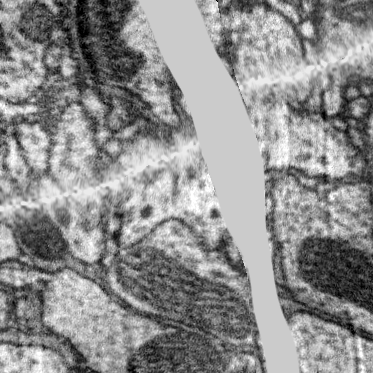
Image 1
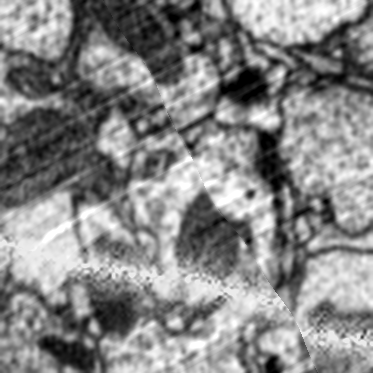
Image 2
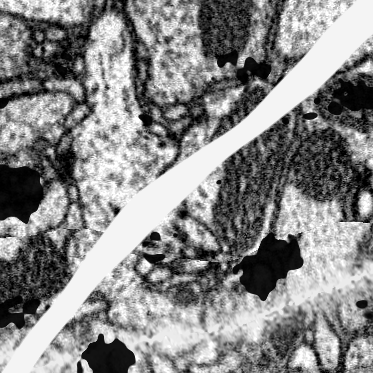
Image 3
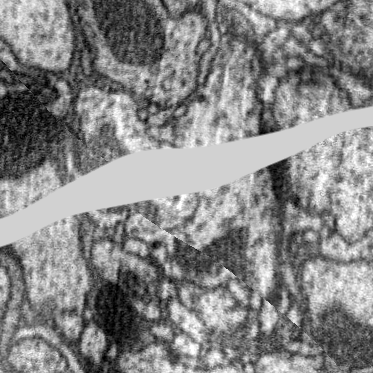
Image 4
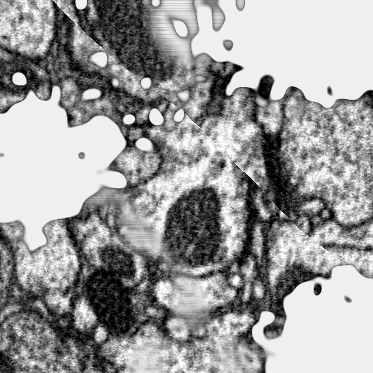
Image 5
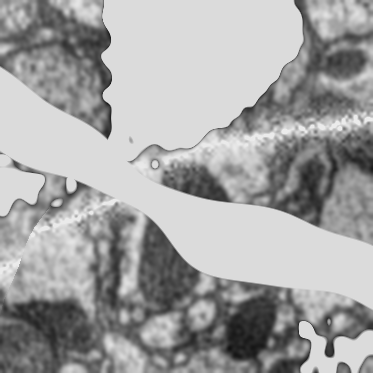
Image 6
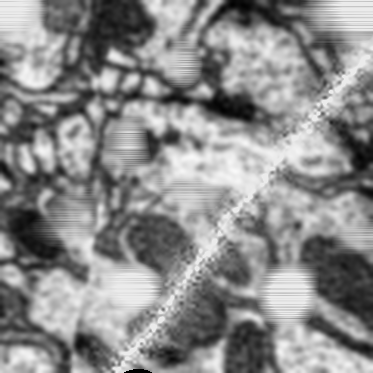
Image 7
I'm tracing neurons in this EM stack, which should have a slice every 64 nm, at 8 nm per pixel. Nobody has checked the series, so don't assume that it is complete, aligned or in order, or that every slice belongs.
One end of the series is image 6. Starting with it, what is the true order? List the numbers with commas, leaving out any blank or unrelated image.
6, 2, 5, 4, 7, 1, 3

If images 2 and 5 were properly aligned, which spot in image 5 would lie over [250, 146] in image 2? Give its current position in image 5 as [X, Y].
[248, 144]

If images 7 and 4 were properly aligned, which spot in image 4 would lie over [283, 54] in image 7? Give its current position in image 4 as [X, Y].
[348, 145]

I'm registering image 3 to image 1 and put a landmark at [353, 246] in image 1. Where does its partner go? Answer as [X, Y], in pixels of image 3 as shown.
[194, 9]

